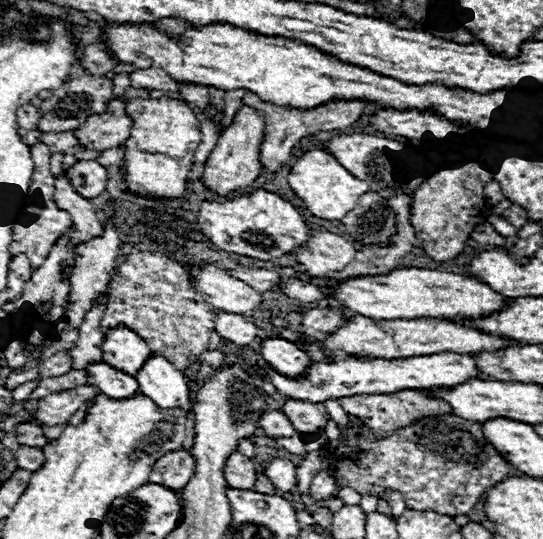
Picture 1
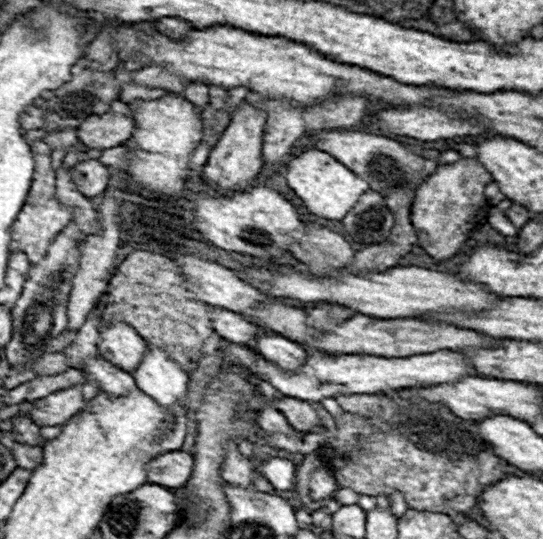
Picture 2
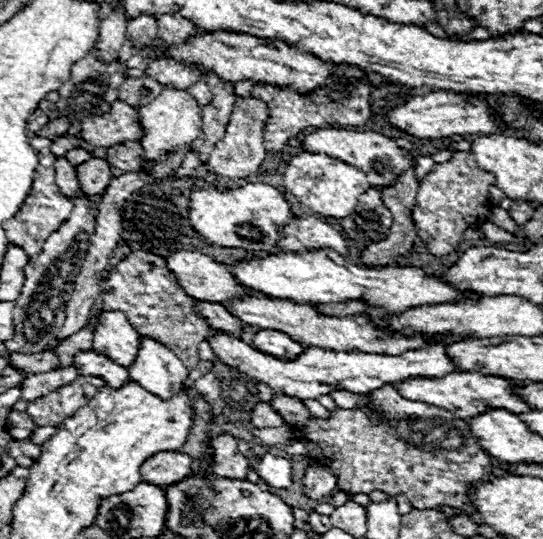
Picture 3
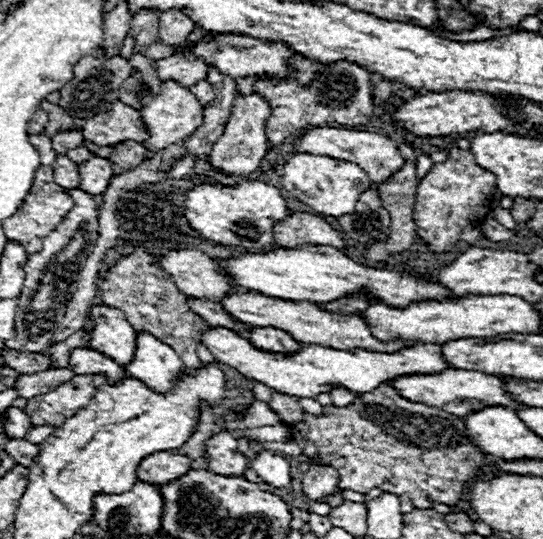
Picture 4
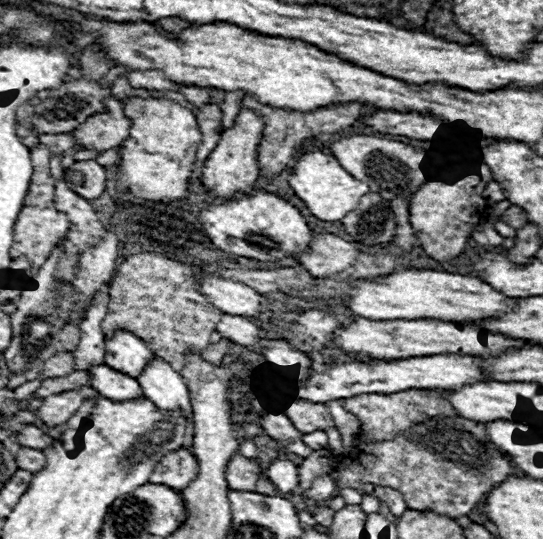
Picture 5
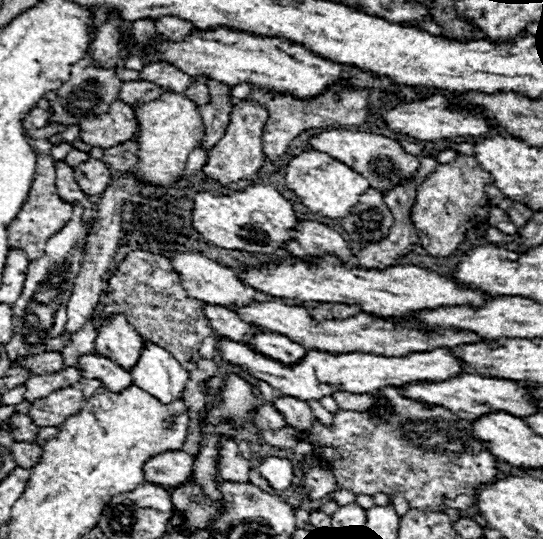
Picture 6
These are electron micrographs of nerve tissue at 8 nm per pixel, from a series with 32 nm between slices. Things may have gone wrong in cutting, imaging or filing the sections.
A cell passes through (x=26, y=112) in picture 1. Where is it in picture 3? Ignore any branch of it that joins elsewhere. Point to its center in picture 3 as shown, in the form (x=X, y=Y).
(x=37, y=122)

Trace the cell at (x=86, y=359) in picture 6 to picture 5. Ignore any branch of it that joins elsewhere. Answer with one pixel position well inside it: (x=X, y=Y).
(x=110, y=383)

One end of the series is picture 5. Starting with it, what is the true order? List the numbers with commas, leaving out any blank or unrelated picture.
5, 1, 2, 6, 3, 4

